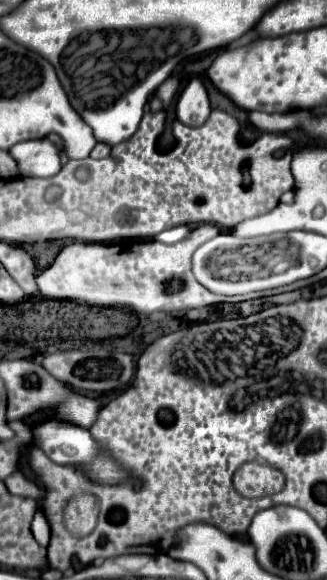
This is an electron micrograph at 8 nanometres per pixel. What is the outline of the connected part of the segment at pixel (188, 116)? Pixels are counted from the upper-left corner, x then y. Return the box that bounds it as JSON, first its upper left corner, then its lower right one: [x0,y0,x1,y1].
[176,79,210,127]

